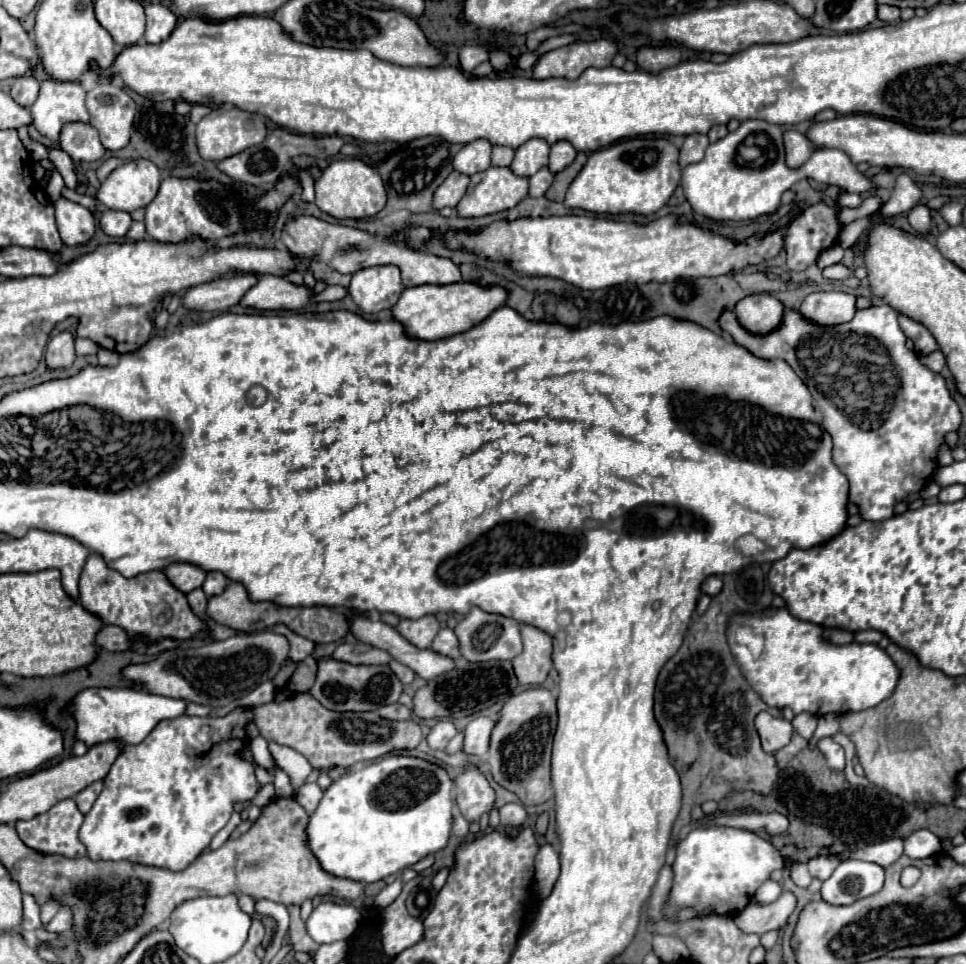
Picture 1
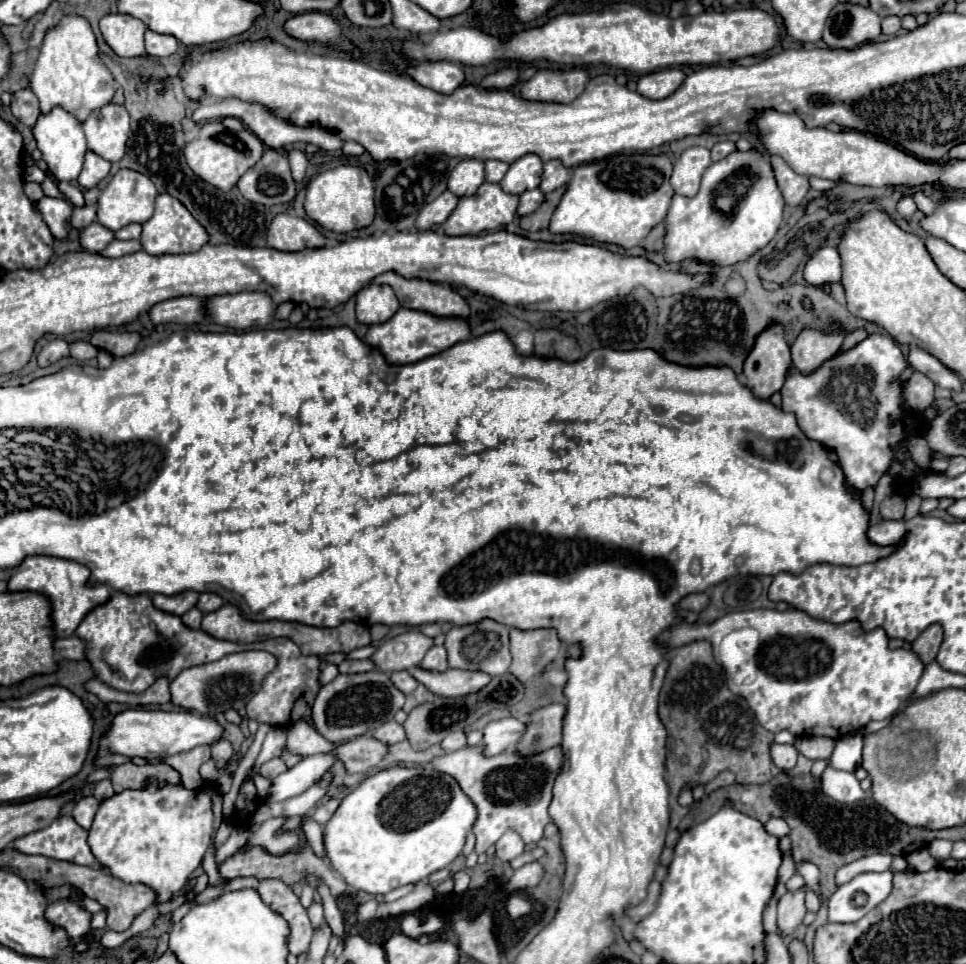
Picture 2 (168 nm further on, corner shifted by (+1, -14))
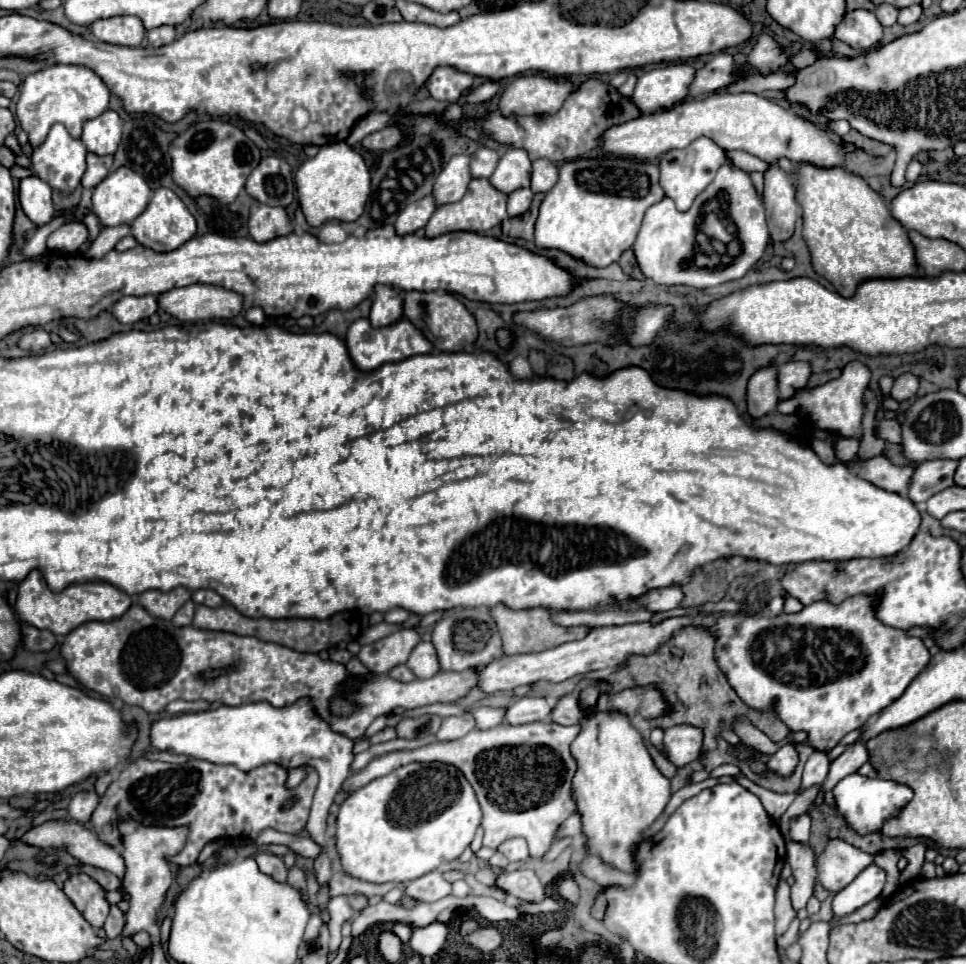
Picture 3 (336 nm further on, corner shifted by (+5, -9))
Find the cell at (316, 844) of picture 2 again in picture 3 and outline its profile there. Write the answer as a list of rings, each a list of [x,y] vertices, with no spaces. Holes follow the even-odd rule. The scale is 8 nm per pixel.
[[[342,895],[342,897],[332,897],[332,901],[330,901],[330,905],[328,905],[328,913],[330,913],[330,923],[328,923],[328,927],[330,927],[330,935],[332,935],[332,937],[338,937],[338,931],[340,931],[340,927],[342,927],[342,923],[354,917],[354,911],[350,909],[346,895]]]

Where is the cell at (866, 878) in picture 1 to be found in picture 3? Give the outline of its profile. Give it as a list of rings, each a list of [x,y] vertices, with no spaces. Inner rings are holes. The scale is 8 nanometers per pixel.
[[[868,865],[848,887],[844,887],[842,891],[838,891],[834,895],[834,919],[838,921],[850,913],[854,913],[856,909],[864,907],[866,903],[870,903],[872,899],[880,897],[882,889],[886,883],[886,873],[878,867],[878,865]]]

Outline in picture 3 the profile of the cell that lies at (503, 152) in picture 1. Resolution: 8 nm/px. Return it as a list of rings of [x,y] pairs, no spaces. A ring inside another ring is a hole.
[[[478,147],[476,153],[470,157],[470,173],[472,177],[490,177],[494,173],[494,167],[498,165],[500,153],[490,147]]]

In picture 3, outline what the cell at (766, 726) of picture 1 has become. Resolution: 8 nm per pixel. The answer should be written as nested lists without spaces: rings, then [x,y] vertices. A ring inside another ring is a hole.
[[[786,743],[776,753],[768,755],[768,761],[766,761],[766,767],[780,777],[790,777],[796,771],[796,765],[798,765],[798,751],[790,743]]]

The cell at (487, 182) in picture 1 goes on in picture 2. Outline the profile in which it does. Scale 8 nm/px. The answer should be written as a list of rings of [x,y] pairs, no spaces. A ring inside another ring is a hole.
[[[484,182],[476,194],[460,198],[456,210],[444,222],[444,232],[462,236],[498,230],[516,218],[518,200],[518,196],[504,192],[500,184]]]

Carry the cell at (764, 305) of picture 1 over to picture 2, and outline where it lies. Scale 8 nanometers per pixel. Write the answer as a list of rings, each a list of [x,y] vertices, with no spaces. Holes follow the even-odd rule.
[[[774,320],[756,336],[744,360],[744,382],[754,396],[768,400],[782,388],[790,364],[790,346],[784,338],[784,326]]]

